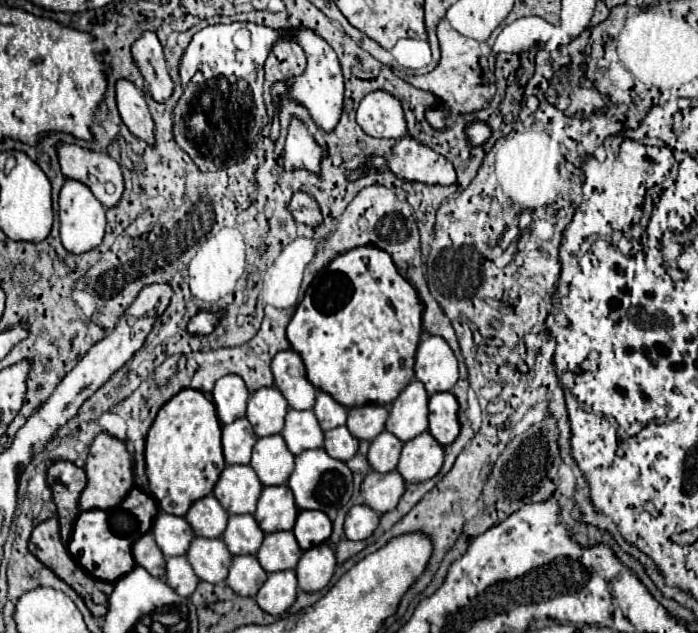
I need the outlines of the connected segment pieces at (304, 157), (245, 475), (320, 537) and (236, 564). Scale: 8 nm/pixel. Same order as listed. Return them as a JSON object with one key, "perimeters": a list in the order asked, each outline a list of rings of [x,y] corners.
{"perimeters":[[[[293,119],[289,125],[289,135],[285,141],[285,169],[305,167],[313,173],[319,173],[319,161],[325,155],[325,151],[315,143],[315,139],[309,135],[307,127]]],[[[227,465],[213,489],[213,495],[229,515],[255,513],[257,499],[263,491],[257,473],[249,465]]],[[[299,511],[295,527],[293,527],[295,539],[299,547],[311,549],[313,545],[321,545],[331,535],[331,521],[321,511]]],[[[237,555],[231,561],[225,583],[241,597],[255,597],[265,579],[267,573],[261,569],[255,555]]]]}

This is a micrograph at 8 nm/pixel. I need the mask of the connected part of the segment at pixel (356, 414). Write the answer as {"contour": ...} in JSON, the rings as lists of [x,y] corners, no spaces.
{"contour":[[[365,405],[357,409],[349,409],[347,429],[357,439],[373,441],[383,431],[387,415],[389,415],[387,409],[381,405]]]}

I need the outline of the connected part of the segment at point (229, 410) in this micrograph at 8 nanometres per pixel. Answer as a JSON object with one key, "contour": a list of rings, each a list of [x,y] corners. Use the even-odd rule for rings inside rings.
{"contour":[[[225,375],[215,383],[213,389],[213,403],[217,409],[217,417],[223,425],[233,423],[239,417],[245,417],[245,405],[249,391],[241,377]]]}

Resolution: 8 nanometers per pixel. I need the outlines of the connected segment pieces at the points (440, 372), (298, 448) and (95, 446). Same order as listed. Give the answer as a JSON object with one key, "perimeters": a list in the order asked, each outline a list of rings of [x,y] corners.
{"perimeters":[[[[427,337],[419,343],[413,369],[429,395],[451,391],[459,377],[457,359],[441,337]]],[[[289,409],[285,415],[285,427],[281,431],[287,449],[299,455],[307,449],[317,449],[323,445],[323,431],[315,419],[313,411]]],[[[101,433],[95,437],[95,441],[89,447],[89,457],[85,463],[85,473],[87,473],[87,485],[79,497],[79,507],[81,511],[89,509],[111,509],[117,507],[123,497],[131,491],[133,487],[133,473],[131,473],[131,457],[123,441]]]]}

